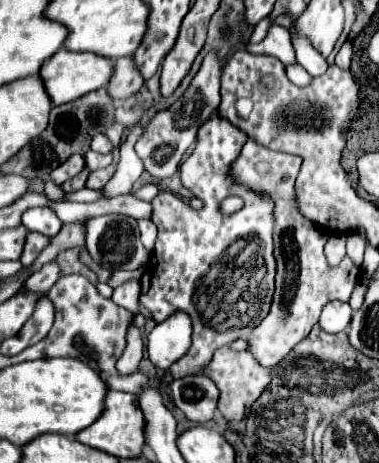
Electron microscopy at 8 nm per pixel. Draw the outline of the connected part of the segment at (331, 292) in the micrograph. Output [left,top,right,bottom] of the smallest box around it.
[230,140,362,368]

